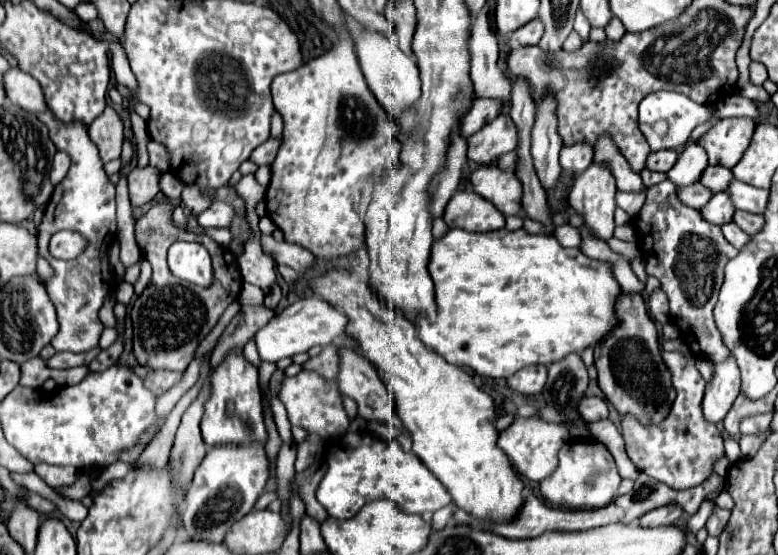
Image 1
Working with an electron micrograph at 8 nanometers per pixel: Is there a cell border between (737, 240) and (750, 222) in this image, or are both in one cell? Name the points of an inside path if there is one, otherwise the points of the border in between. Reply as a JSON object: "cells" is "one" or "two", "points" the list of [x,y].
{"cells":"two","points":[[732,220],[745,233],[748,233],[750,236]]}

